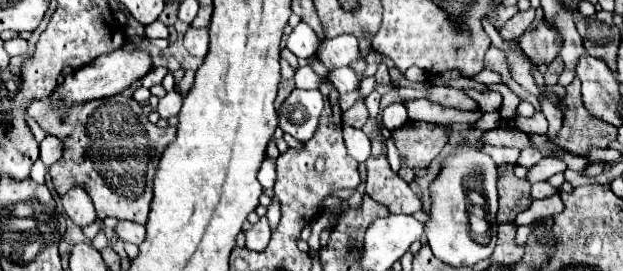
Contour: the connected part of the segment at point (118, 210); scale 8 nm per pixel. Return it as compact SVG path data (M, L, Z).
M125 95L75 103L67 107L63 115L54 111L49 103L37 100L29 105L27 113L43 131L67 141L63 159L49 167L57 195L65 195L71 187L81 185L89 191L99 219L115 217L141 225L147 223L149 203L153 199L153 173L163 149L175 139L175 127L161 129L153 125L143 113L143 107Z

